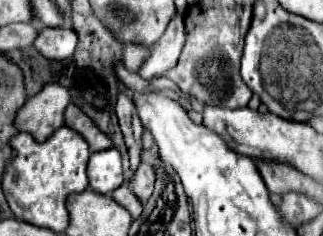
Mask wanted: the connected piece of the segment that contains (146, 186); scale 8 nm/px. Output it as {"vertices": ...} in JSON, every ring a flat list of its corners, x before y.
{"vertices":[[140,164,140,168,134,174,134,180,132,180,132,184,136,184,136,186,132,186,132,190,142,202,146,202,150,198,152,190,154,190,154,180,156,180,154,168,148,164]]}

